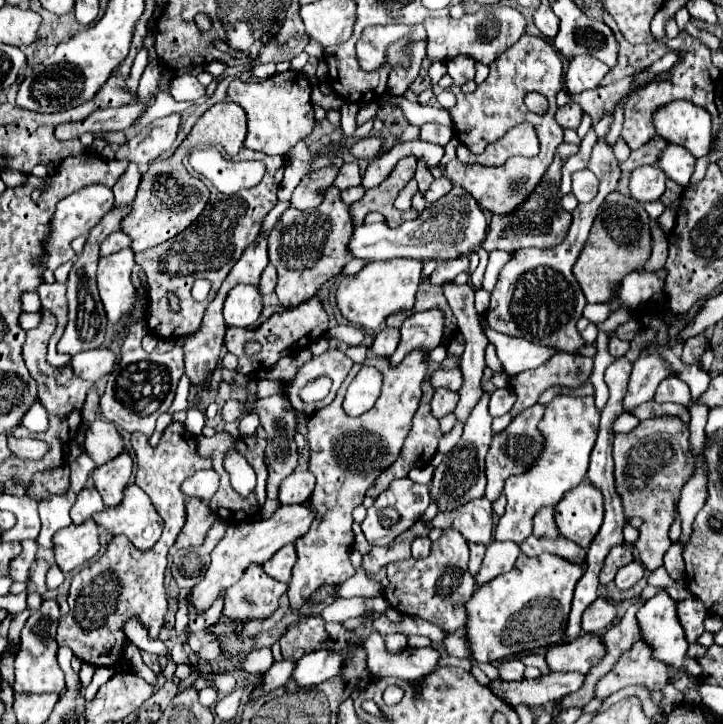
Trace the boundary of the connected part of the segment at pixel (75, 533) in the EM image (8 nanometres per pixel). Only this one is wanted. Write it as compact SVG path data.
M95 520L71 524L53 536L53 554L61 572L71 572L83 566L99 552L99 532Z

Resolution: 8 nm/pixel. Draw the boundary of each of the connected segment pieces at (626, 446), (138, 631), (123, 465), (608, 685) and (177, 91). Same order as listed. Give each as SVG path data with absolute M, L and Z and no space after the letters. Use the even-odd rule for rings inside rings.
M661 416L661 418L643 420L635 430L615 436L613 460L615 460L615 474L617 474L617 494L621 498L625 518L639 516L645 520L645 524L641 526L639 542L637 542L641 562L645 564L647 570L655 570L661 566L663 554L669 548L667 532L673 522L675 504L679 500L679 490L689 480L689 476L693 472L693 464L695 464L695 458L689 452L689 428L677 416Z
M137 616L129 618L129 620L123 624L123 632L125 632L125 636L127 636L133 644L137 644L137 646L139 646L141 650L145 650L145 652L151 652L151 654L157 654L157 656L165 656L165 654L167 654L165 644L163 644L159 638L151 638L151 636L149 636L149 628L147 628Z
M123 450L119 456L115 456L107 464L97 466L93 470L95 488L103 496L103 502L107 508L111 508L123 500L123 490L131 478L131 468L133 468L133 462L131 462L127 450Z
M637 640L629 650L625 650L617 664L597 682L595 698L605 700L613 692L625 686L645 686L647 690L663 690L669 680L667 666L651 658L651 650L643 640Z
M183 74L183 76L175 76L171 80L171 90L169 94L175 100L197 100L205 96L205 86L191 74Z

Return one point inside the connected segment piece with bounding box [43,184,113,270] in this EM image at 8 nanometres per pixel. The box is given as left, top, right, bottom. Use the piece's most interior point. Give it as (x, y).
(75, 215)

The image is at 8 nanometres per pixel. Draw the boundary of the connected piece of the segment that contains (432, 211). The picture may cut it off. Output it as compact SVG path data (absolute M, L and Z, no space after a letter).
M455 184L451 188L449 194L445 194L443 198L439 198L437 202L429 204L415 220L407 220L403 222L399 228L389 228L387 224L379 222L379 224L361 224L355 228L349 244L347 244L347 250L353 258L359 258L359 260L367 260L367 262L373 262L373 260L389 260L389 258L419 258L419 260L453 260L453 258L459 258L463 254L469 254L473 252L477 246L483 244L487 236L487 220L485 220L485 214L481 212L477 200L467 192L463 190L463 186Z

